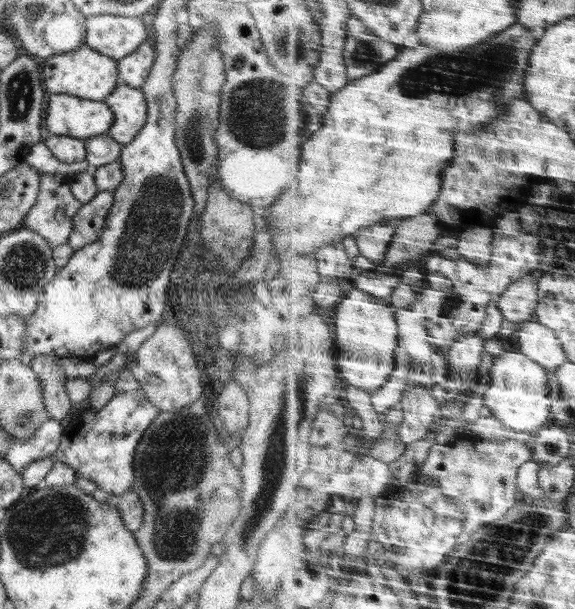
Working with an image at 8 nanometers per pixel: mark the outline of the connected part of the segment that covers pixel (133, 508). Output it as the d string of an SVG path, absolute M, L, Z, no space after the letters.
M97 487L90 494L95 500L119 509L125 527L133 534L143 524L144 509L138 494L133 490L128 490L125 494L111 494L102 488Z

